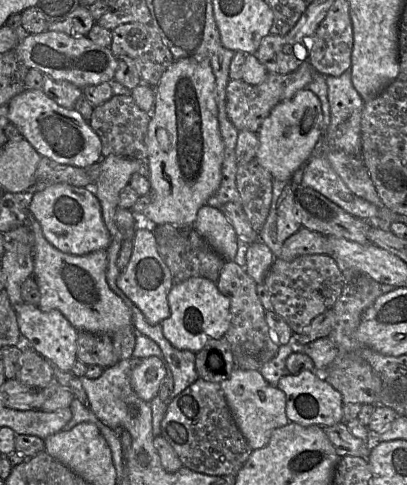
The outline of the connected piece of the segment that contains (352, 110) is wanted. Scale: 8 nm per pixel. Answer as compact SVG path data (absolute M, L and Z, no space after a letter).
M350 70L340 76L327 75L325 79L328 87L331 122L315 154L321 154L327 158L332 168L354 194L379 208L384 207L361 159L361 119L365 101L352 84Z

